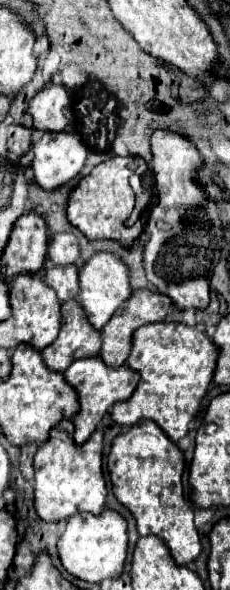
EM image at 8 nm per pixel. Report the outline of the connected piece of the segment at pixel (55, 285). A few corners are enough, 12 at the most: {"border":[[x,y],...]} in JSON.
{"border":[[49,266],[43,280],[61,304],[77,298],[77,266]]}

